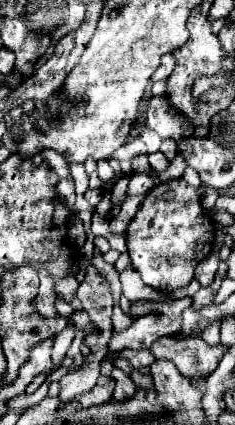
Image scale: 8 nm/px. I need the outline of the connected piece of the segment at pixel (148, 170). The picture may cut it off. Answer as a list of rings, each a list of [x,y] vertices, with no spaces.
[[[141,154],[141,156],[135,156],[135,158],[131,160],[131,166],[135,168],[135,174],[143,172],[143,174],[151,176],[153,184],[159,184],[159,182],[161,182],[161,180],[159,180],[159,176],[157,176],[157,172],[155,172],[155,170],[151,168],[149,162],[147,162],[147,154]]]

